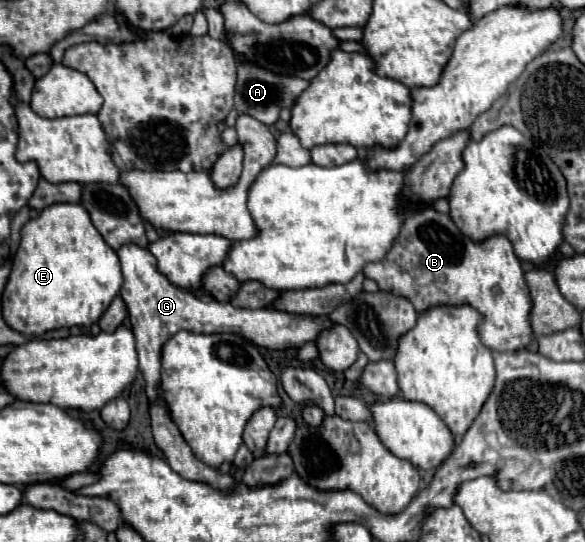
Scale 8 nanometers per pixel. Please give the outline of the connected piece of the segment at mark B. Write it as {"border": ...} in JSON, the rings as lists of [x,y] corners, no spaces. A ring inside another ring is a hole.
{"border":[[[429,207],[423,213],[411,215],[403,223],[401,235],[393,243],[385,259],[365,265],[363,273],[367,279],[377,281],[379,289],[409,299],[417,313],[423,313],[439,305],[455,305],[455,307],[471,305],[485,317],[483,323],[479,325],[479,335],[481,335],[481,341],[491,351],[521,351],[521,349],[527,349],[529,343],[533,341],[533,329],[529,321],[529,313],[533,307],[531,293],[521,269],[521,261],[517,259],[511,241],[503,235],[495,235],[481,243],[475,243],[455,227],[449,215],[437,213],[433,207]]]}

